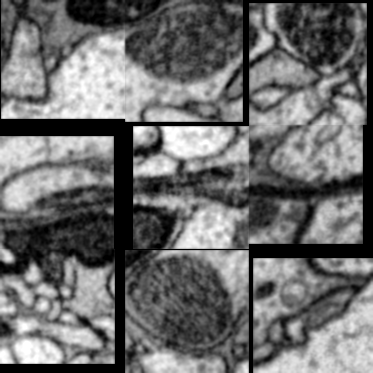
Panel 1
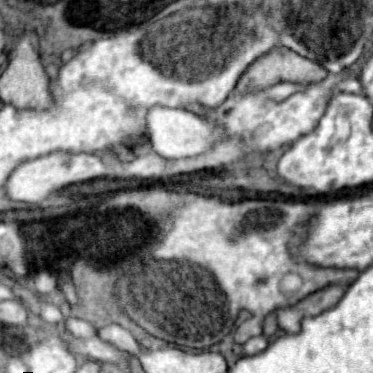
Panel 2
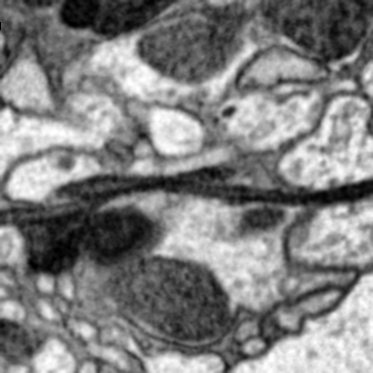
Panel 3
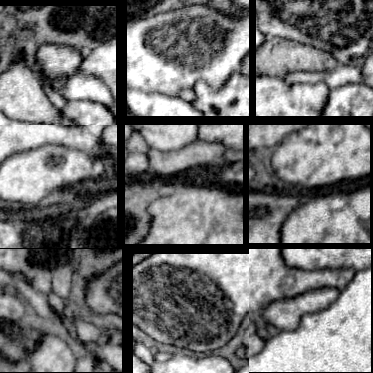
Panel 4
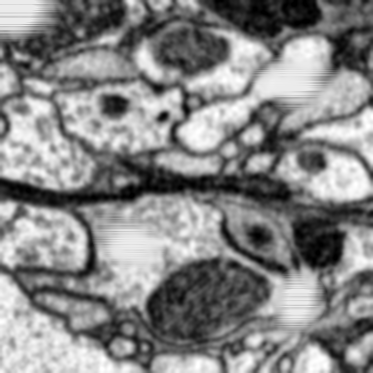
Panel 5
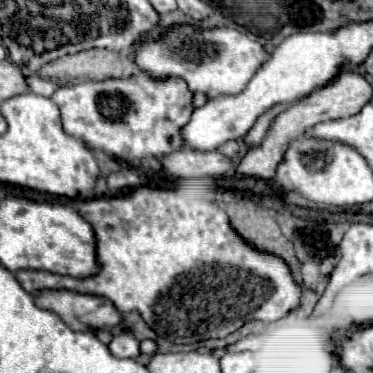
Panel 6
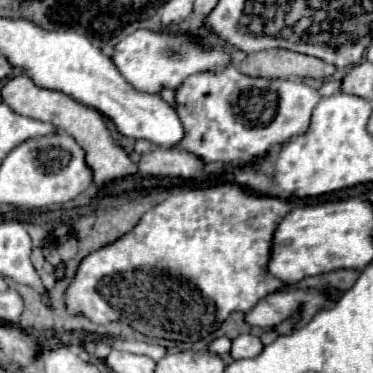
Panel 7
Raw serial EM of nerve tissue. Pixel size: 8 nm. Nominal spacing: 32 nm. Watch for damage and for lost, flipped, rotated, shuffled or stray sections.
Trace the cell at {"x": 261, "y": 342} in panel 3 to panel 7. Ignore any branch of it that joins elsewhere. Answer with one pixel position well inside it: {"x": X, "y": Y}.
{"x": 245, "y": 346}

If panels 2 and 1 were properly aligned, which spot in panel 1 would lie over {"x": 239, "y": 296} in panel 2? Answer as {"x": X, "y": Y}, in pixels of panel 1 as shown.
{"x": 238, "y": 297}

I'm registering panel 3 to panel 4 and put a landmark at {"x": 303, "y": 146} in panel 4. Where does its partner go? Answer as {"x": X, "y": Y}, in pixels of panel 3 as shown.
{"x": 307, "y": 152}

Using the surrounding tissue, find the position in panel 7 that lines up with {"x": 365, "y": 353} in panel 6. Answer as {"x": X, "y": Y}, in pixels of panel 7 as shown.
{"x": 7, "y": 353}

